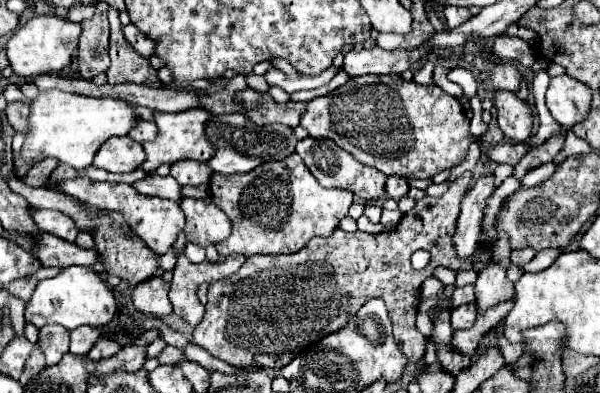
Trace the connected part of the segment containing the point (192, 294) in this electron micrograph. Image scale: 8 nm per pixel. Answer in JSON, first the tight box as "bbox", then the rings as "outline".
{"bbox":[169,253,245,327],"outline":[[[179,253],[169,291],[169,299],[173,303],[175,313],[183,317],[191,327],[199,325],[203,313],[201,313],[201,301],[197,297],[197,287],[201,283],[213,283],[233,275],[243,265],[243,261],[245,257],[237,255],[237,257],[221,257],[217,263],[203,261],[195,265],[183,253]]]}

